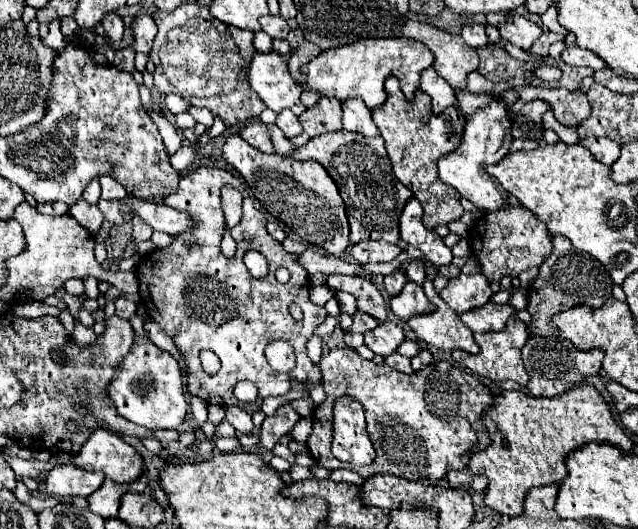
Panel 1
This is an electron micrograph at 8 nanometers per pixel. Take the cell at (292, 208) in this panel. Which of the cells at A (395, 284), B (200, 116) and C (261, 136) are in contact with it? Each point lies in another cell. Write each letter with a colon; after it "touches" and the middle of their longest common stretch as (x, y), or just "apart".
A: apart
B: apart
C: touches (254, 146)

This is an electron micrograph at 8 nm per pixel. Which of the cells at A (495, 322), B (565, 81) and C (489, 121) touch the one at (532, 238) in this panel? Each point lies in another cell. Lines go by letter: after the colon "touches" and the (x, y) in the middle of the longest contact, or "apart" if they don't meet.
A: apart
B: apart
C: touches (494, 210)

